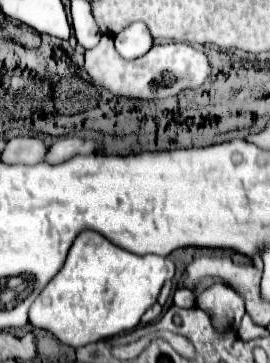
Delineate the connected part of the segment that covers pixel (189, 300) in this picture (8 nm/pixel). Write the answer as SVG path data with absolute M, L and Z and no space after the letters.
M179 290L179 292L175 292L175 296L173 296L173 302L175 302L175 306L179 306L179 308L193 308L193 292L189 292L189 290Z

